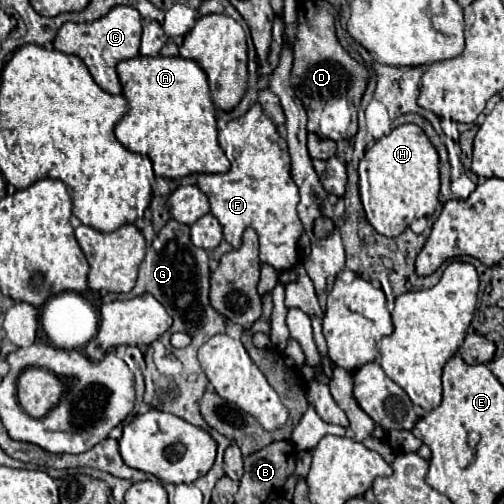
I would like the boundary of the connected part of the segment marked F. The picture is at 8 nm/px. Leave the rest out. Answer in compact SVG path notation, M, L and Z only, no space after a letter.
M254 104L252 110L248 110L244 116L230 120L220 132L218 132L220 146L226 154L226 158L232 162L232 168L224 174L198 174L198 188L208 196L210 200L210 214L220 222L224 230L224 240L230 242L234 248L242 244L242 234L250 226L256 230L260 240L260 262L272 266L276 272L290 270L294 264L298 264L298 238L304 232L304 226L300 226L300 218L296 212L298 206L298 186L290 176L290 154L284 138L280 136L276 124L262 112L260 104Z

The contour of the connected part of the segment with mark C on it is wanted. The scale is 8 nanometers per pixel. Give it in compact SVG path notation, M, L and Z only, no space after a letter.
M114 6L106 16L94 20L94 22L66 22L56 38L54 48L64 54L74 54L82 58L82 62L88 66L94 82L110 92L110 94L122 94L122 86L116 74L116 64L120 60L128 60L138 56L140 50L140 34L142 34L142 18L140 12L132 6Z

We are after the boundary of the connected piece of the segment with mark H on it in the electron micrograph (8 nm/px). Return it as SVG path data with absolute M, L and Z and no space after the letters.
M402 124L374 142L360 160L360 198L368 222L382 236L402 234L412 220L434 214L440 194L438 152L416 124Z

